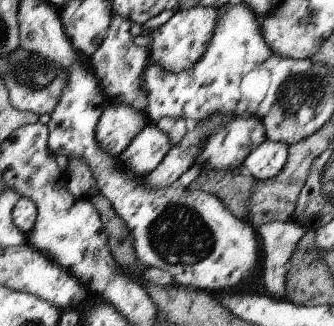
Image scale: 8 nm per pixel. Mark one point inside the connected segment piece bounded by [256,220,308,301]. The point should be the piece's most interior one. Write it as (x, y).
(278, 240)

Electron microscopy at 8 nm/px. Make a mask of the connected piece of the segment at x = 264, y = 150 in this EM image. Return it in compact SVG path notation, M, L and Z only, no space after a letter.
M266 140L247 154L241 168L255 180L270 179L282 171L288 156L286 144Z

